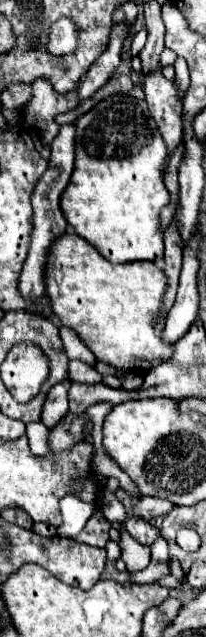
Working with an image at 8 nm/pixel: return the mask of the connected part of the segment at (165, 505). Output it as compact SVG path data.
M140 498L136 502L136 506L132 508L132 514L138 516L138 518L144 518L144 520L152 520L152 518L158 518L158 516L166 516L170 510L174 508L172 502L168 500L162 500L162 498Z

